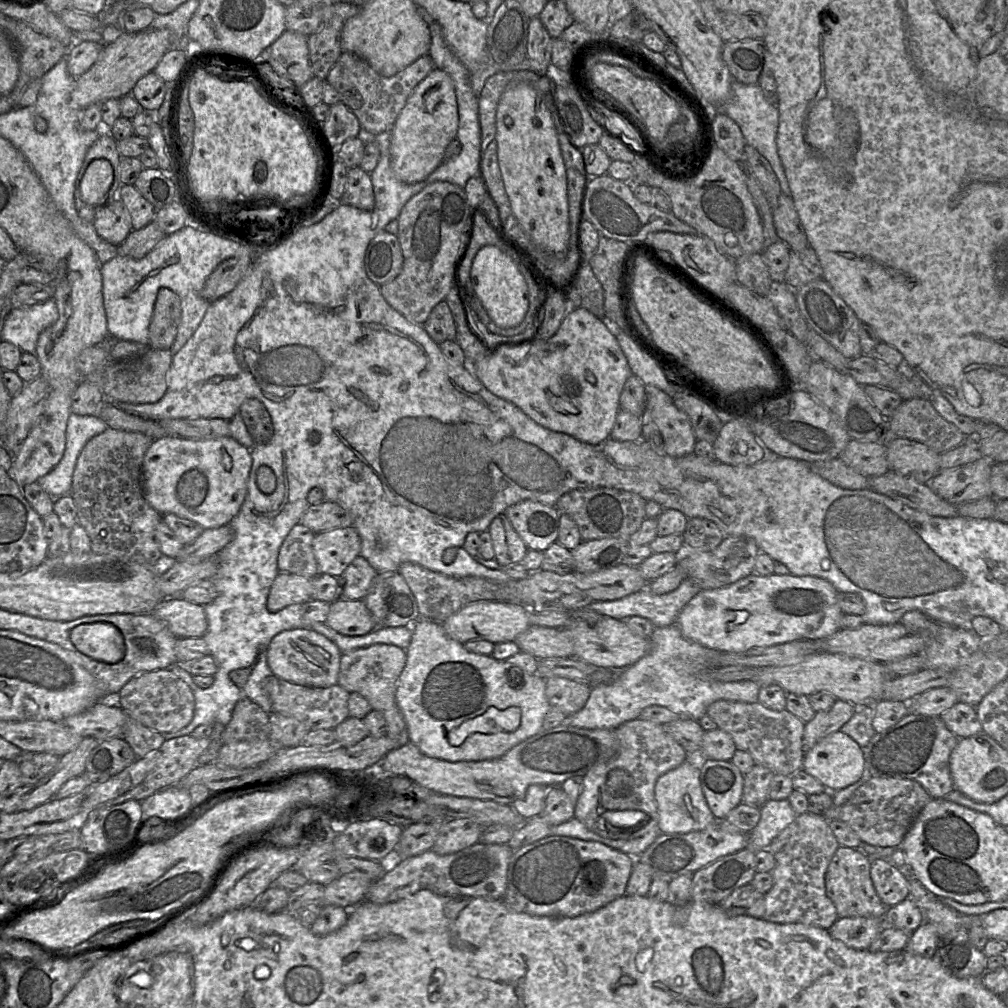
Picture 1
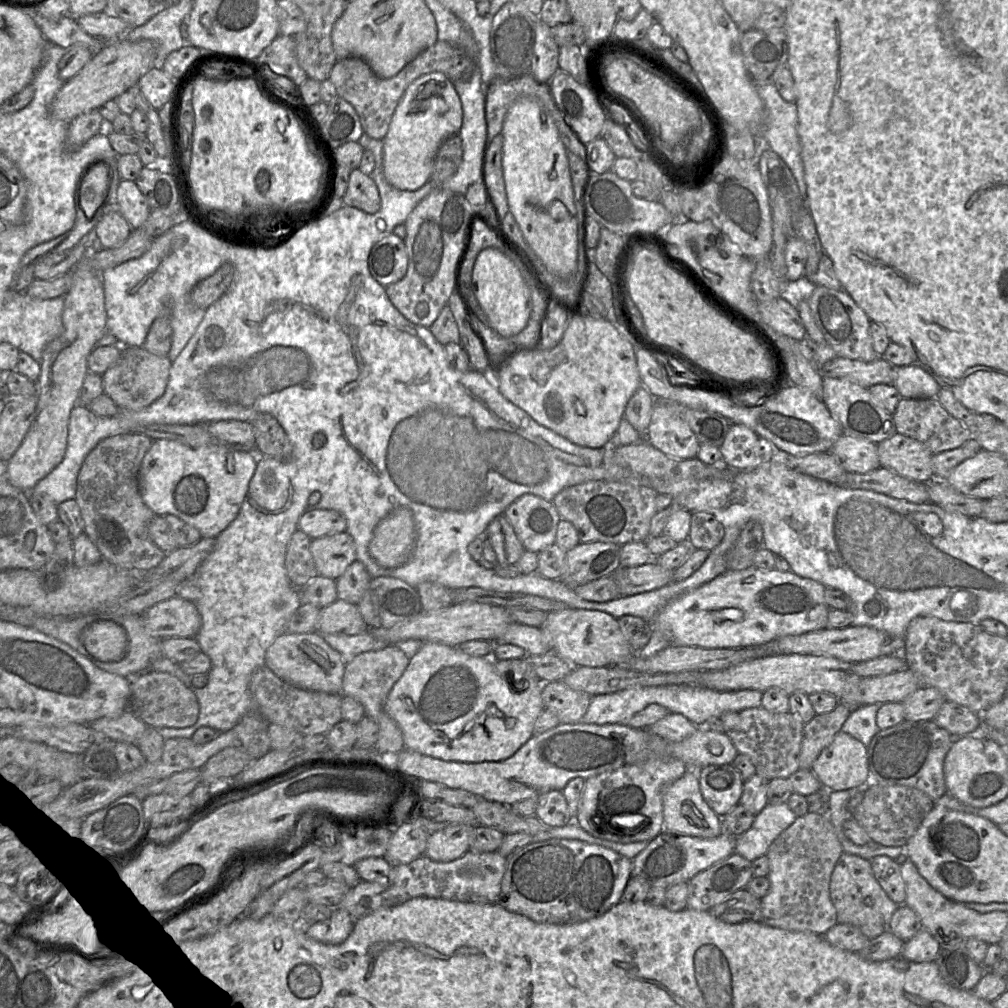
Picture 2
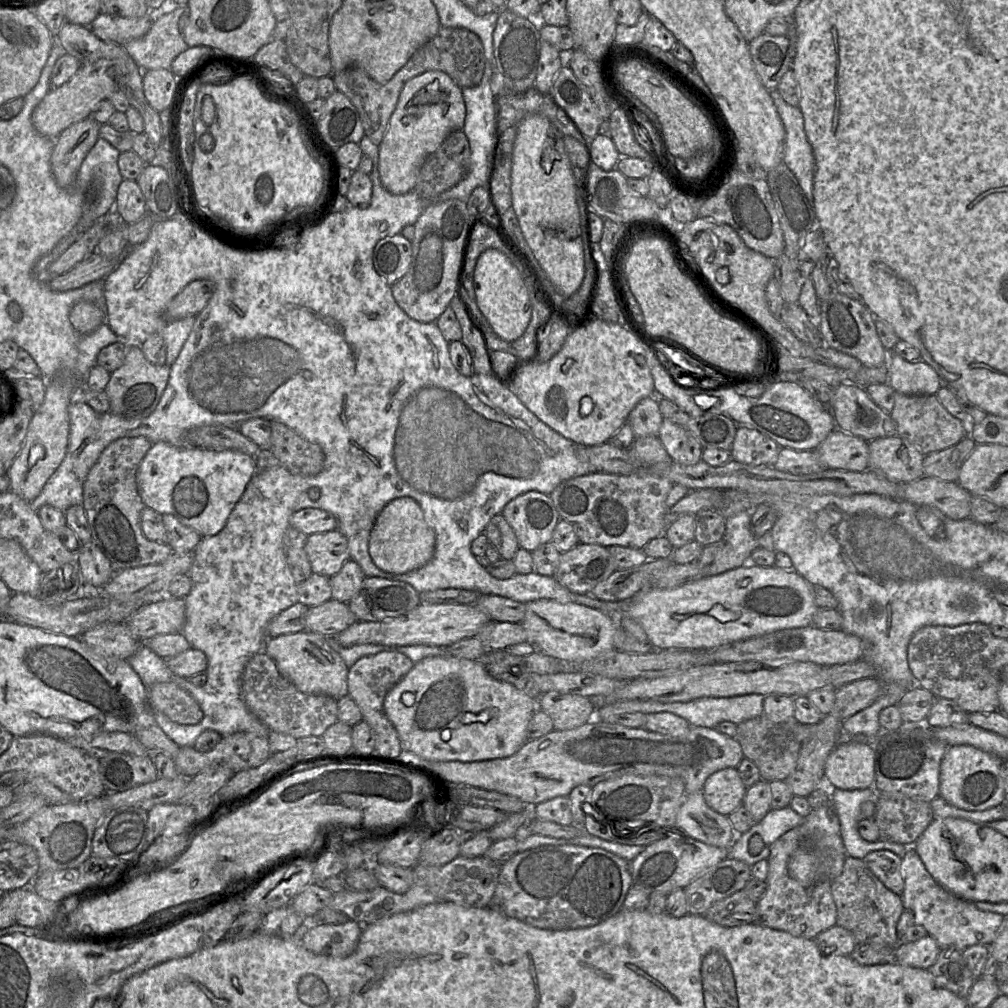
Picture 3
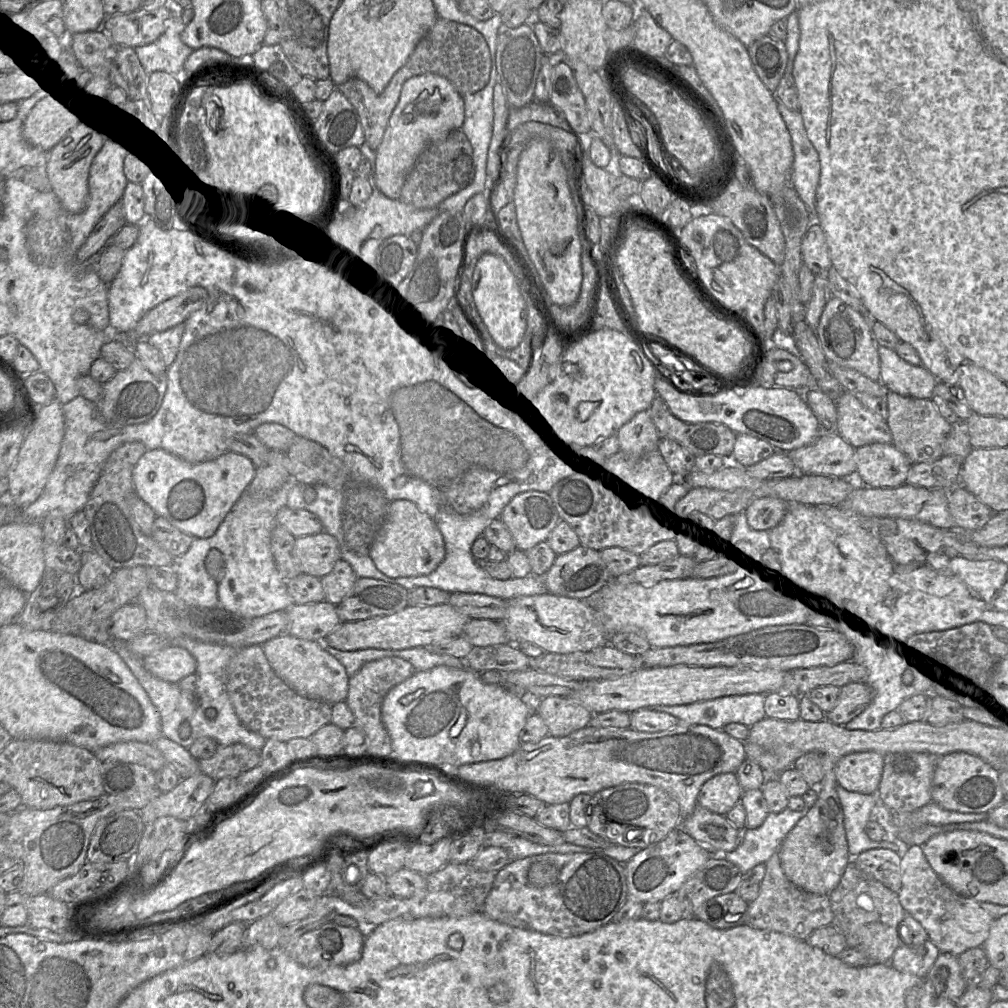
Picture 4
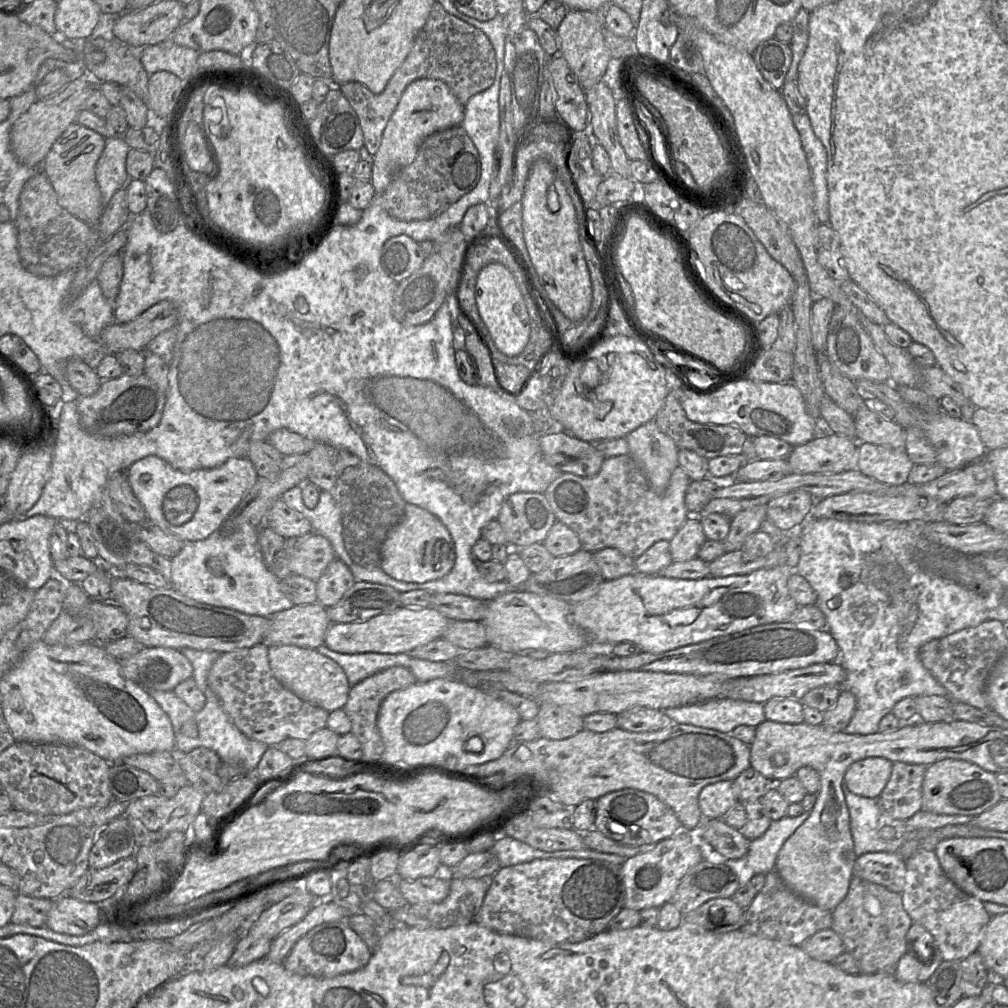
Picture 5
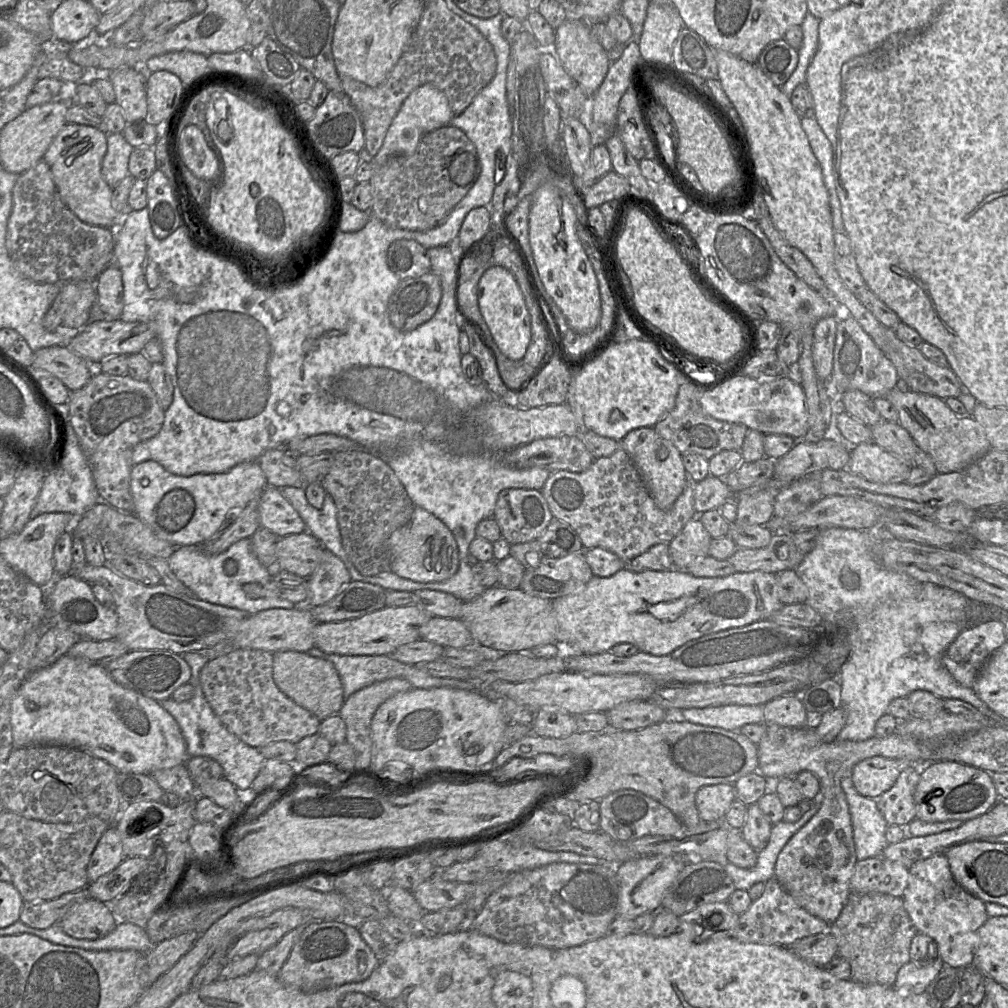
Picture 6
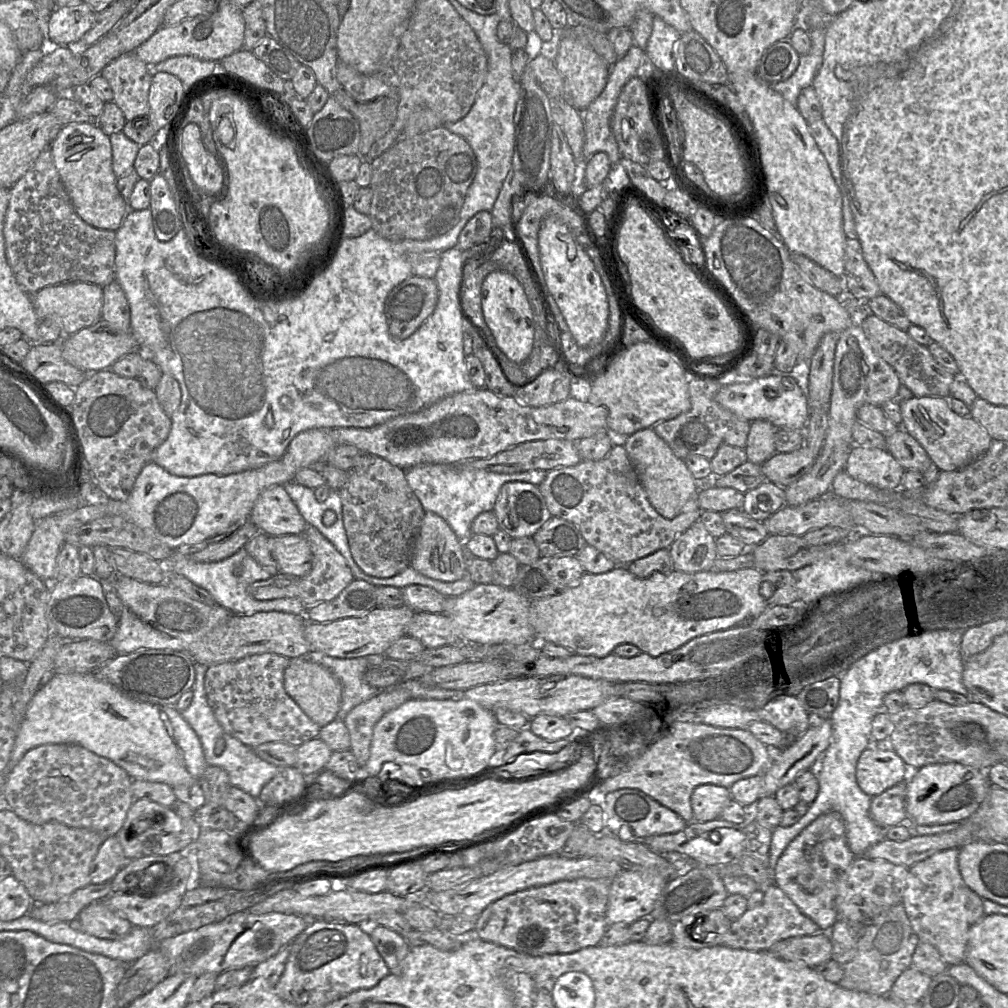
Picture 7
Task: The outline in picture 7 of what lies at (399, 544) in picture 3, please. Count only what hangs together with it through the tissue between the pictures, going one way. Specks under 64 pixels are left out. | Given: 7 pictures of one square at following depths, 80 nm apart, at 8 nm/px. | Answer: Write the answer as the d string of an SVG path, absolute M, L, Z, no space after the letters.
M425 512L411 551L410 567L426 577L443 582L460 580L466 574L467 569L463 558L462 542L448 523L435 513Z

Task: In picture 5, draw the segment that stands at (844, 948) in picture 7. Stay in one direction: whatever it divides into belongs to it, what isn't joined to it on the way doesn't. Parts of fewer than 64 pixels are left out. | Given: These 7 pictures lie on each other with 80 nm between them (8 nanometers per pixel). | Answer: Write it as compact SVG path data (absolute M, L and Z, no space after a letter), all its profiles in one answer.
M853 876L846 897L832 912L831 929L841 938L860 969L859 974L895 974L900 958L907 953L906 935L914 923L905 911L900 893Z

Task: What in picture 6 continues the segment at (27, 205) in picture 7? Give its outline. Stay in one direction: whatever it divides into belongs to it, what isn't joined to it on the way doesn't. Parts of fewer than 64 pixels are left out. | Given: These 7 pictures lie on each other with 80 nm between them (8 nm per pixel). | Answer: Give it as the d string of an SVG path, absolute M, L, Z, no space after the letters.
M42 159L19 175L12 192L13 206L8 220L6 246L16 270L37 283L75 281L103 256L113 254L116 229L92 226L81 221L63 202L49 165Z

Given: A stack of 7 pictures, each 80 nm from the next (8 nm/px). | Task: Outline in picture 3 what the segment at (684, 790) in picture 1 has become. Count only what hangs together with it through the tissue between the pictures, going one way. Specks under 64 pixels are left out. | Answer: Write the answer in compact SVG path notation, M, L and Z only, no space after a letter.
M702 790L685 796L675 826L698 841L720 848L729 848L736 838L728 817L707 805Z

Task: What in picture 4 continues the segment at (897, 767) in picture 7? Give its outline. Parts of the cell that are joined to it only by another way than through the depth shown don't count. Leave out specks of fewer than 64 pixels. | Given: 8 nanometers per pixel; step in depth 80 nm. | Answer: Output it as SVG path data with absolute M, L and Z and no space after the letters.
M874 751L847 754L835 766L837 784L847 791L876 794L883 763L883 755Z

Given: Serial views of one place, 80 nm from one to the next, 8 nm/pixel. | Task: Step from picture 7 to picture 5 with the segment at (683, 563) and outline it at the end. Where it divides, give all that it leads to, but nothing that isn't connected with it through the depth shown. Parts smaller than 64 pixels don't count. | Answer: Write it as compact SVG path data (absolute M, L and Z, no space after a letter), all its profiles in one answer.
M690 515L669 541L673 561L684 562L696 558L706 541L698 515Z

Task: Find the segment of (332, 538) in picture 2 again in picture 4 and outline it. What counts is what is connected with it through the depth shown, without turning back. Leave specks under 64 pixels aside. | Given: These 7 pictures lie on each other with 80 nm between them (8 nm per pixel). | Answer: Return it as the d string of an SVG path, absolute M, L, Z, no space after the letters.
M324 531L296 538L292 555L301 574L320 579L329 574L341 559L338 541Z

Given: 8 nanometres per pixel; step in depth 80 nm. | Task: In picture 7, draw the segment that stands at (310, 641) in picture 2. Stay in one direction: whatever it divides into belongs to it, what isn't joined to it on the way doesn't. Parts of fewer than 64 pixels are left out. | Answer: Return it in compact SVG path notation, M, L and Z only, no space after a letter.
M304 657L289 658L284 671L284 689L302 711L320 727L336 719L342 701L342 685L325 667Z

